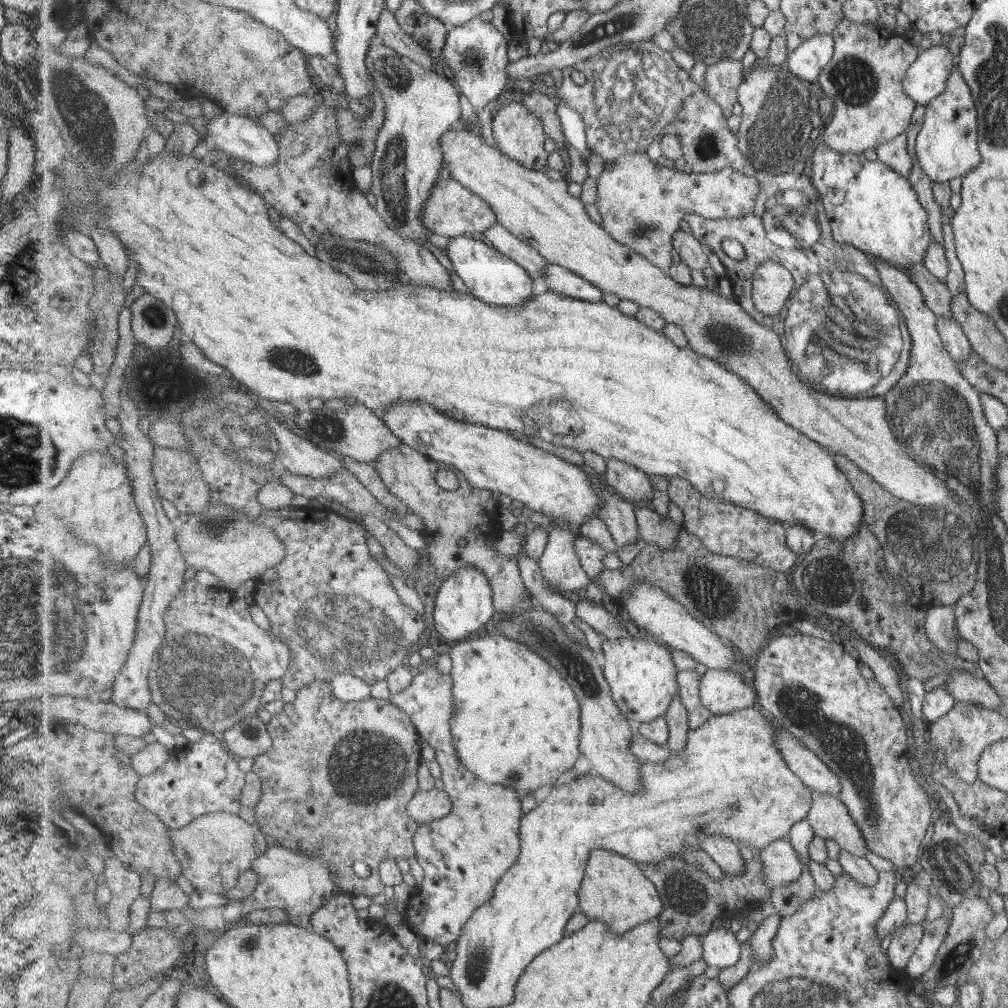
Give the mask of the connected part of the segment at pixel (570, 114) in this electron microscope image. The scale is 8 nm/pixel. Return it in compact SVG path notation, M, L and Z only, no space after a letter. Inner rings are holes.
M563 101L558 103L558 114L563 124L566 140L573 148L579 151L581 159L586 163L587 158L592 151L587 145L588 137L585 130L583 116Z

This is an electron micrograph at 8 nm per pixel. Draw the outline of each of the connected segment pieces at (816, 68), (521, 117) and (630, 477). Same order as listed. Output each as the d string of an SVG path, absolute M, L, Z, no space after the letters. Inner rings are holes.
M815 35L790 53L786 65L794 74L794 79L799 78L814 88L819 74L833 58L833 52L835 42L831 35Z
M508 100L502 108L499 108L492 120L492 132L498 149L506 156L537 171L547 166L547 158L550 158L550 154L545 150L545 140L548 136L543 122L523 102Z
M615 458L605 461L605 482L625 500L638 504L653 498L653 488L645 471Z

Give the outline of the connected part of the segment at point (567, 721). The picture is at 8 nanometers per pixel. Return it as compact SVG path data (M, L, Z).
M493 632L493 636L453 644L450 652L453 680L453 744L466 770L489 784L513 788L519 796L533 794L543 786L553 788L567 779L577 764L582 731L582 710L576 692L561 672L527 646Z

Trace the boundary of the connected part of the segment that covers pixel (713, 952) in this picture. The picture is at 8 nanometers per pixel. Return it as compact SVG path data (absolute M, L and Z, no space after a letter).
M724 922L702 936L702 940L703 959L708 966L725 969L739 962L742 944L739 944L739 940L735 938L735 933L729 932Z

